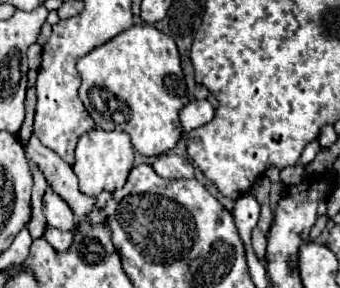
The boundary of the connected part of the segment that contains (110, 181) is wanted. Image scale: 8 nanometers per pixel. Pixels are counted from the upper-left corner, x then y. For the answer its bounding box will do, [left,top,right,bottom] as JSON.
[74,128,134,196]

